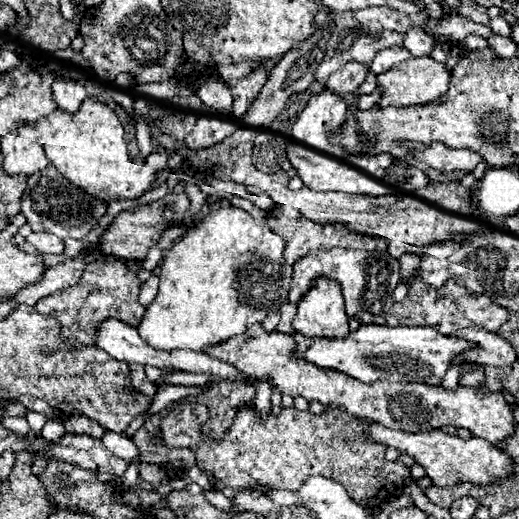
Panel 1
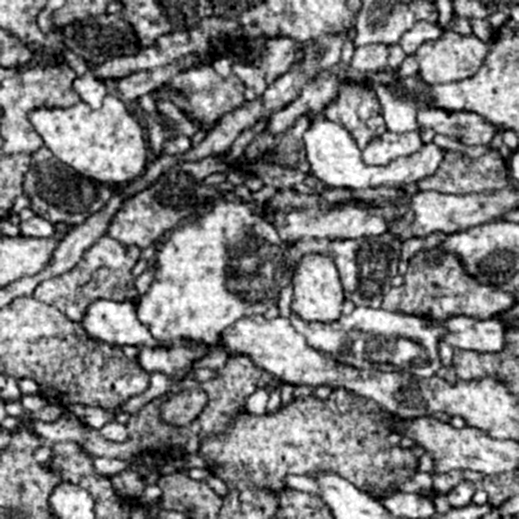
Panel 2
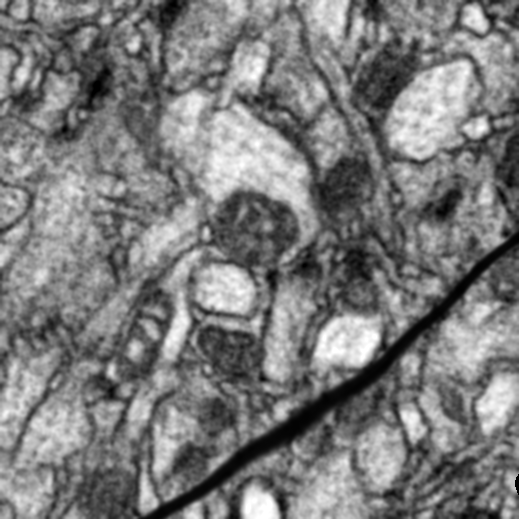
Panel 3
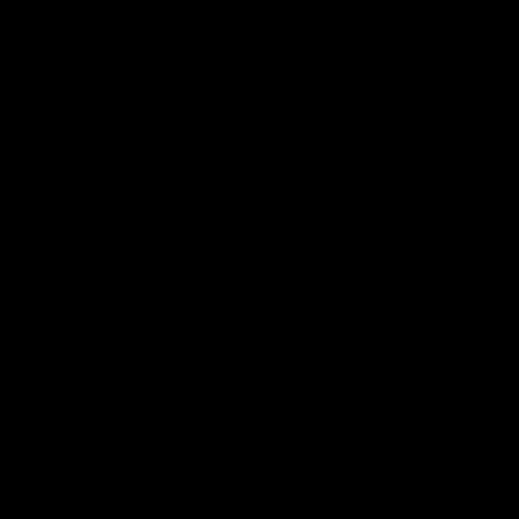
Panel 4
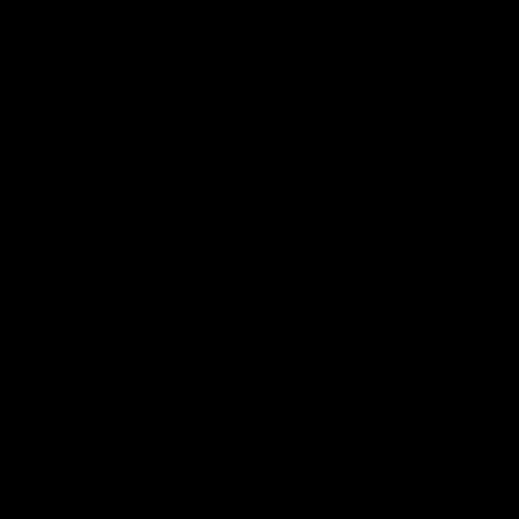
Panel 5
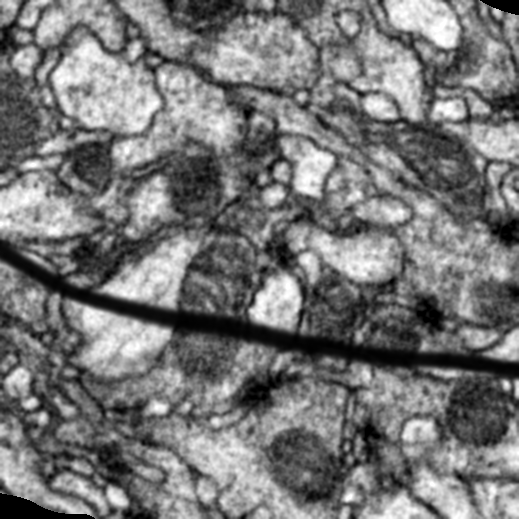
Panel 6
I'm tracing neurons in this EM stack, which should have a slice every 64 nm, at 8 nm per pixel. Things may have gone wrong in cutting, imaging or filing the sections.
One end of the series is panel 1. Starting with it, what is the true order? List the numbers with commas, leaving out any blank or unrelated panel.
1, 2, 3, 6

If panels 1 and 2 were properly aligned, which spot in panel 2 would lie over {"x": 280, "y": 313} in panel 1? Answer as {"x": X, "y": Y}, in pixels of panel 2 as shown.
{"x": 277, "y": 298}

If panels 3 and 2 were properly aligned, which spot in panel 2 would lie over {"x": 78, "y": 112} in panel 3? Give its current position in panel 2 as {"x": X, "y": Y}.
{"x": 195, "y": 468}

